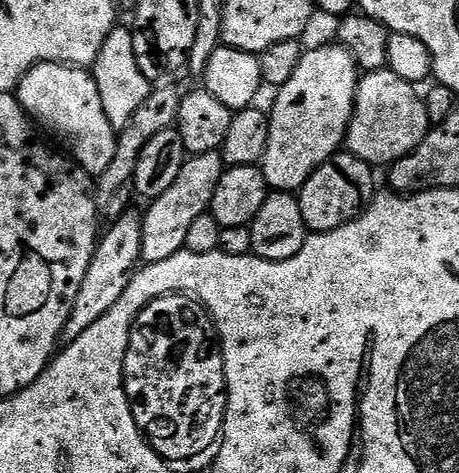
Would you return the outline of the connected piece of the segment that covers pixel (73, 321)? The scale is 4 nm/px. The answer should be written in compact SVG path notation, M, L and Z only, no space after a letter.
M135 210L127 211L110 225L111 229L102 233L95 246L95 253L89 262L89 270L85 270L85 282L81 282L81 290L77 290L77 298L73 302L73 310L63 327L62 339L70 342L76 340L97 318L101 318L113 306L117 306L117 298L125 294L125 286L129 286L133 273L141 264L141 230L142 215Z

